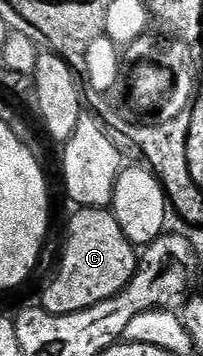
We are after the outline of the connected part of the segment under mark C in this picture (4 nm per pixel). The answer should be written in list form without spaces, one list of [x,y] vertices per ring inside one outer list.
[[[84,208],[77,212],[70,221],[70,234],[62,253],[62,270],[43,291],[40,301],[41,308],[56,315],[84,311],[84,307],[115,297],[129,283],[140,264],[135,245],[126,238],[124,231],[120,231],[120,223],[113,212]]]

